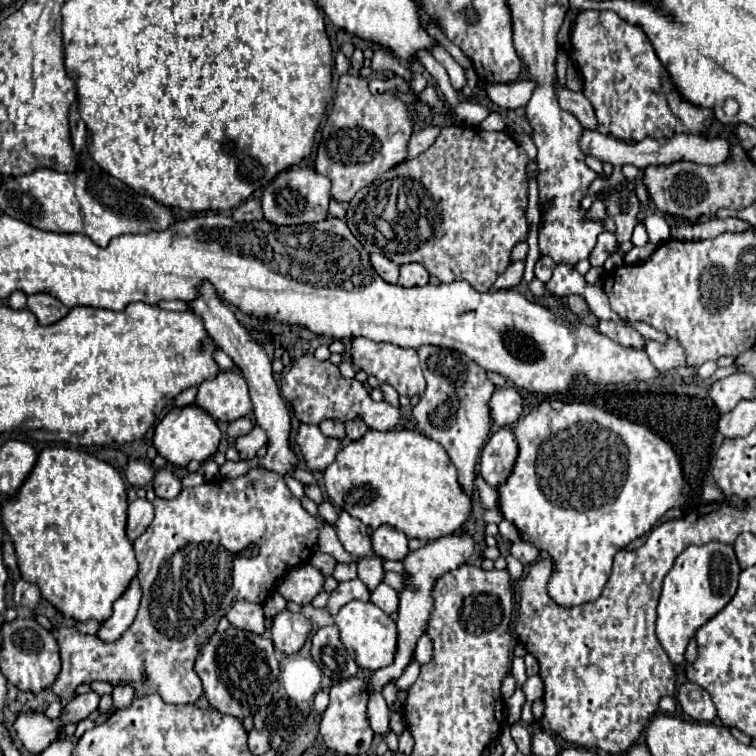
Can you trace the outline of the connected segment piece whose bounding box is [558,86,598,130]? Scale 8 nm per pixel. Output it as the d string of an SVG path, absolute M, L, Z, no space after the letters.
M558 86L558 100L560 100L562 110L572 112L580 120L582 126L588 126L588 130L598 128L594 108L592 108L592 104L588 102L588 98L582 92L572 92L572 90L566 90L566 88Z

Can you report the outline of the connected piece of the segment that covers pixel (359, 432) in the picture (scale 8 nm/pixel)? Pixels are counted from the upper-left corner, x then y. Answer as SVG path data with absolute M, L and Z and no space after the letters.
M354 418L354 420L346 422L346 438L350 438L350 440L362 438L366 434L366 430L368 430L368 426L360 418Z

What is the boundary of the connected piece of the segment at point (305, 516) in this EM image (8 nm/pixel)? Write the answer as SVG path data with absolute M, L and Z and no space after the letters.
M256 466L252 470L248 470L244 476L238 476L234 480L220 480L220 482L204 482L200 486L194 486L194 488L182 488L182 492L172 498L172 500L164 500L164 498L156 498L152 504L154 504L154 510L156 510L156 518L152 520L152 524L148 526L148 530L134 540L134 550L136 550L136 558L140 562L140 586L142 586L142 602L140 602L140 610L138 610L138 616L134 620L134 624L122 634L120 640L116 642L102 642L98 640L96 636L82 636L76 628L60 628L54 632L58 644L60 644L60 660L62 660L62 670L58 674L58 678L54 680L54 684L50 686L50 690L60 696L62 700L70 700L74 696L74 690L76 686L80 684L90 684L92 680L104 680L104 682L110 682L112 686L114 684L122 684L122 682L132 682L134 688L136 688L136 696L142 696L142 694L160 694L164 698L164 702L168 704L190 704L190 702L196 702L202 694L204 694L204 688L202 688L202 682L198 678L198 674L194 672L194 660L196 660L196 654L200 650L200 646L204 642L208 642L208 638L216 632L216 626L220 622L220 614L226 614L230 610L230 604L236 602L236 600L248 600L248 602L254 602L254 604L262 604L276 588L278 580L282 580L282 576L292 570L294 566L298 564L306 564L310 560L310 554L314 552L314 546L316 546L316 538L318 538L318 530L320 530L320 520L316 520L314 516L310 516L298 498L292 496L292 492L288 490L286 484L278 484L280 482L280 476L278 474L272 474L272 470L264 470L262 466Z

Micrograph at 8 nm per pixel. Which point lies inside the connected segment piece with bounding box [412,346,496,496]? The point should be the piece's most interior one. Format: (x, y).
(454, 409)

